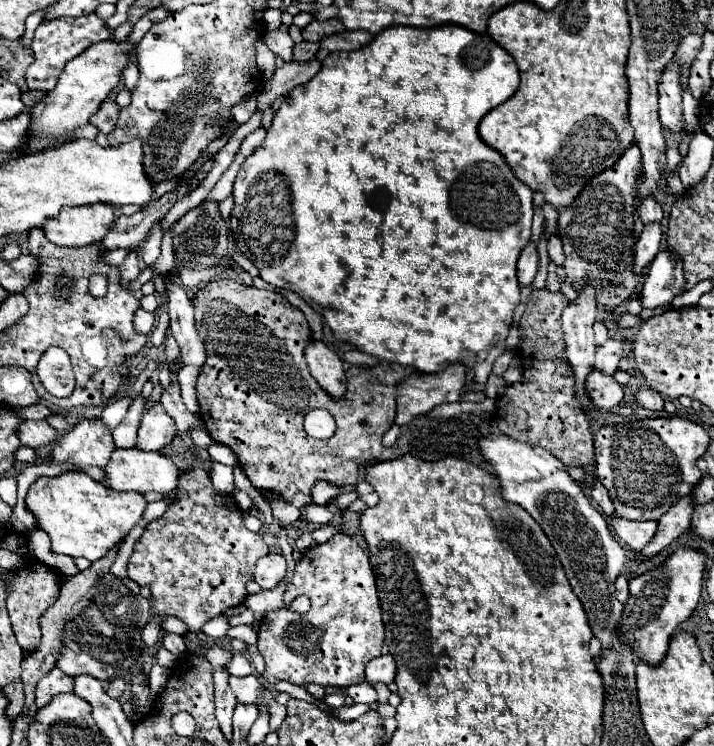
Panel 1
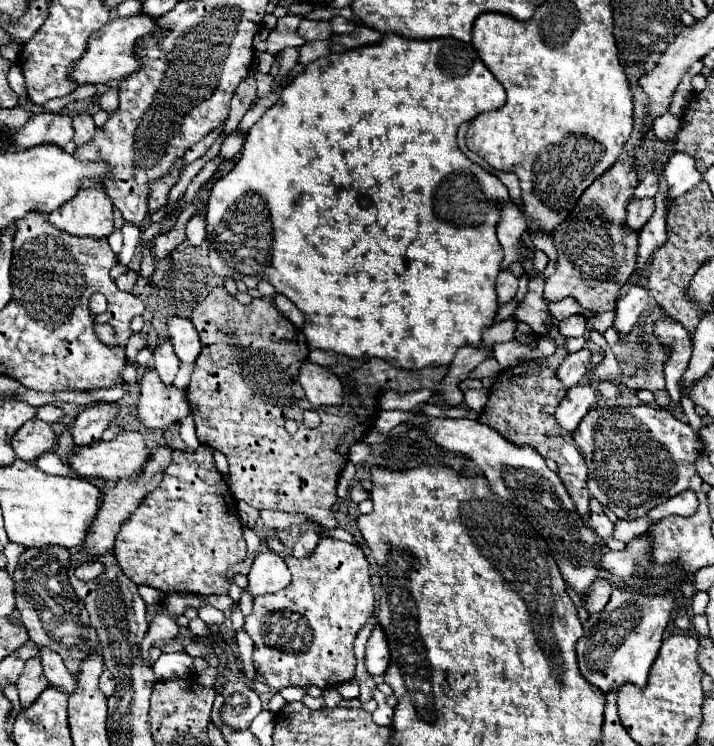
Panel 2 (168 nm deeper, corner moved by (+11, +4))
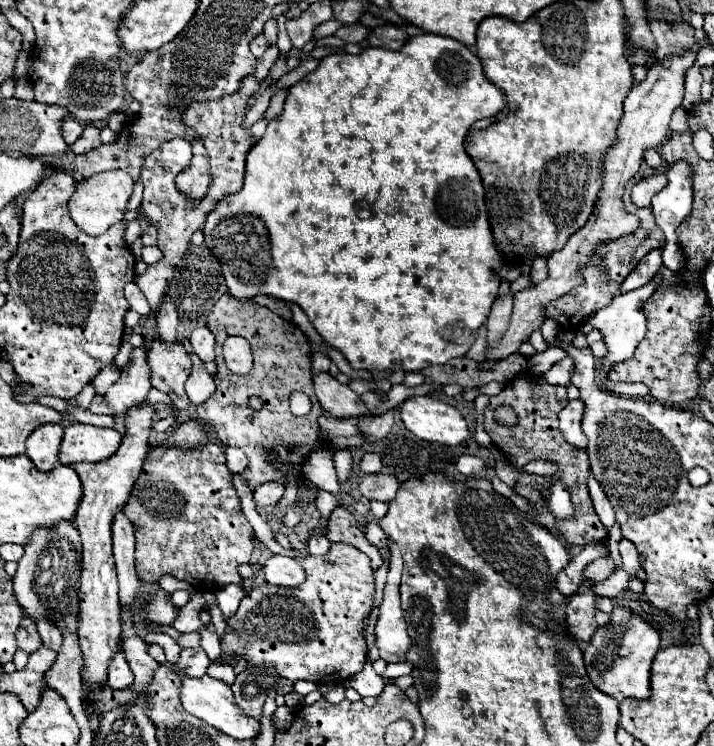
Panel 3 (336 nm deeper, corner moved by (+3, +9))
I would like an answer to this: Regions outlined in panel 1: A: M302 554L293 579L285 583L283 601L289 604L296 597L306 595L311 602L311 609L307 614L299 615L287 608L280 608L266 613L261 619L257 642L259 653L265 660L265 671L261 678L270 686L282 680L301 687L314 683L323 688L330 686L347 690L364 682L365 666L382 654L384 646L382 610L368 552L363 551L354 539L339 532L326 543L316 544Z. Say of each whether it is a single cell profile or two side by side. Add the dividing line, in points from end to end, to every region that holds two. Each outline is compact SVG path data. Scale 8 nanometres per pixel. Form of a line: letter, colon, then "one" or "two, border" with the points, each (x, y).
A: one

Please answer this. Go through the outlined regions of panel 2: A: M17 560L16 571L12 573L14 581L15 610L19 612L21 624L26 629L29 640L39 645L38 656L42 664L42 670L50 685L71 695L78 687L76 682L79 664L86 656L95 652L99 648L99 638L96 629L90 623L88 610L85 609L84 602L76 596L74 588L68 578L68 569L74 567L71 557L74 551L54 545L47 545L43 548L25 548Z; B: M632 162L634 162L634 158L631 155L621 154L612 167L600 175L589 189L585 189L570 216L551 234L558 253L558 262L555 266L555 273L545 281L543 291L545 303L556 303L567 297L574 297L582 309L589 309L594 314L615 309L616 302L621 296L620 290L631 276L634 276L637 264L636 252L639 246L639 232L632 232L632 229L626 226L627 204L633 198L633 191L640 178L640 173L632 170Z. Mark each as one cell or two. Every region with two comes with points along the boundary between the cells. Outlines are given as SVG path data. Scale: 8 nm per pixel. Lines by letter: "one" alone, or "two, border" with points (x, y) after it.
A: two, border (39, 647), (43, 645), (50, 647), (61, 658), (65, 668), (75, 676)
B: one

